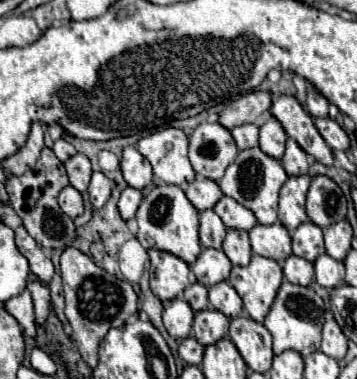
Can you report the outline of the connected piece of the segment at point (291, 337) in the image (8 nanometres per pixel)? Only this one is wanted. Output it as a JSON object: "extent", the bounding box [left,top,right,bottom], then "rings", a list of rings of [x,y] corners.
{"extent":[264,278,324,356],"rings":[[[284,278],[282,286],[276,294],[276,300],[264,318],[264,326],[270,330],[270,334],[274,338],[274,354],[280,354],[284,350],[298,350],[302,356],[308,356],[314,350],[318,350],[322,324],[324,324],[322,316],[324,316],[322,298],[310,286],[292,284]]]}

